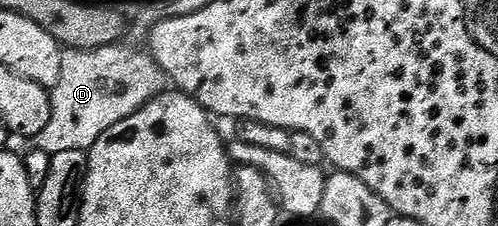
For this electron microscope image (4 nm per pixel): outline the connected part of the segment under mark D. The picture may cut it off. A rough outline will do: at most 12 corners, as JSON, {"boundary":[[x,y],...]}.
{"boundary":[[127,43],[64,48],[46,153],[90,150],[164,92]]}

